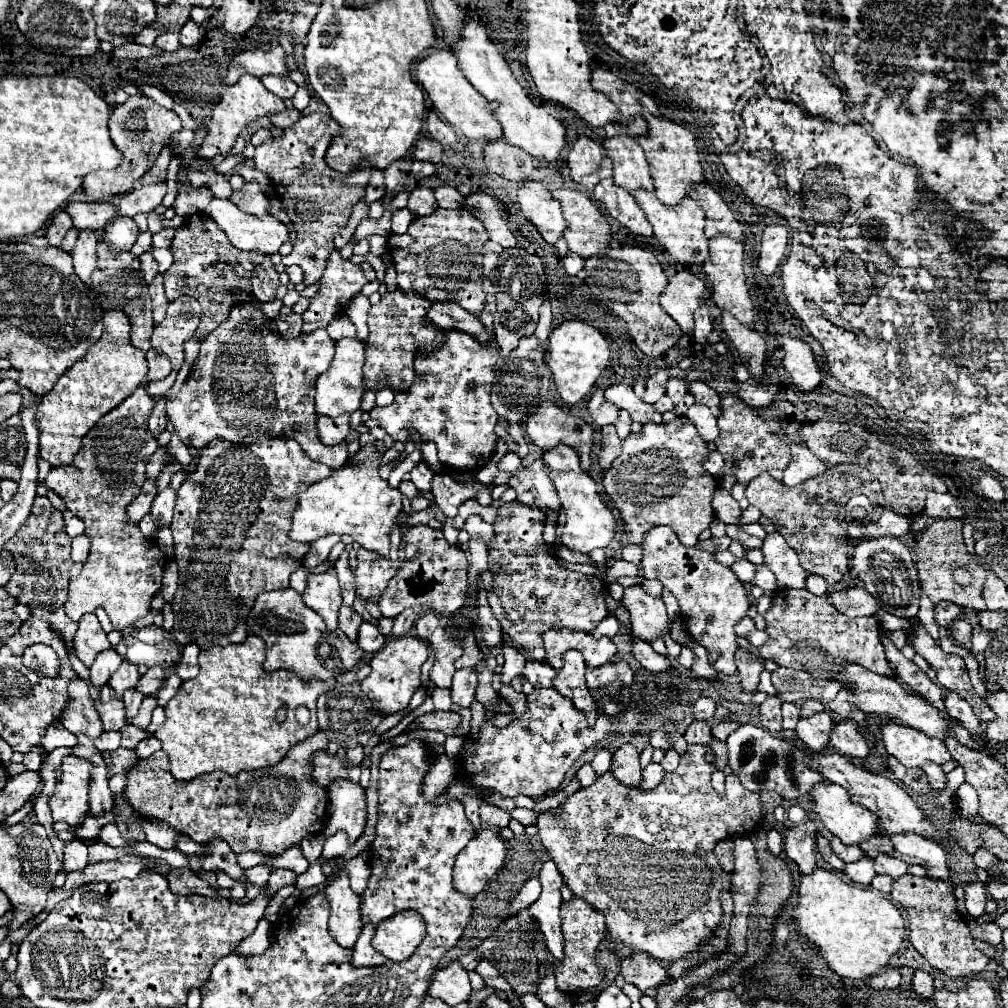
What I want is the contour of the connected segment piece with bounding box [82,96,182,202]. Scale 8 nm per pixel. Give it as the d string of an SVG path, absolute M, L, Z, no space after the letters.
M130 96L122 106L116 106L108 120L108 130L114 146L122 152L122 162L110 172L90 172L82 180L82 190L96 202L104 202L112 196L122 196L144 176L144 172L154 164L156 156L164 148L166 140L182 128L176 112L162 108L148 96Z

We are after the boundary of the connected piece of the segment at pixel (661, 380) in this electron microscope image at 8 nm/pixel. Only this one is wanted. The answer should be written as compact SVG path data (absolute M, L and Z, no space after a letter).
M660 368L652 378L648 378L646 382L646 392L644 392L644 402L654 404L660 396L664 396L666 390L666 382L670 378L670 368Z

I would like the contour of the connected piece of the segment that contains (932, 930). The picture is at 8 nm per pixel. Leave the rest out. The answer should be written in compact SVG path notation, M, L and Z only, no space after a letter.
M902 876L894 880L892 900L898 908L906 914L906 928L910 944L940 972L950 978L970 978L986 968L990 958L986 958L976 946L974 938L970 936L966 920L956 910L954 886L950 880L932 880L928 876Z

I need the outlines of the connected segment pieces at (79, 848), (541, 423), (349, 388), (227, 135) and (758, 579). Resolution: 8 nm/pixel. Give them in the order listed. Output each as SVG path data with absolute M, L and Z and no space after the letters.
M74 838L72 842L66 842L66 850L64 850L64 870L66 872L74 872L80 870L88 864L88 846L82 844L78 838Z
M542 402L536 412L528 416L526 436L542 450L552 450L552 446L556 444L566 444L574 448L580 456L580 466L584 472L588 472L594 462L592 426L576 416L566 414L554 402Z
M342 338L336 342L336 356L332 360L332 366L318 376L316 380L316 414L324 416L338 416L338 414L350 414L360 408L360 400L364 396L362 382L362 366L364 366L364 344L356 338Z
M248 74L242 76L236 84L224 88L224 94L220 96L218 104L212 110L212 118L210 118L210 124L208 124L206 138L198 146L196 154L200 158L206 158L206 160L212 160L218 154L226 154L234 146L234 142L236 142L240 130L244 128L244 124L252 122L258 116L270 116L270 112L280 112L284 108L286 108L284 100L278 98L278 96L274 96L270 90L266 90L264 84L258 78L252 78Z
M762 564L762 566L756 566L756 574L754 578L750 580L750 584L754 586L760 586L764 590L764 594L772 594L776 592L776 578L772 578L772 572Z

